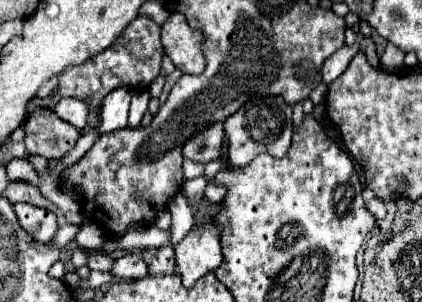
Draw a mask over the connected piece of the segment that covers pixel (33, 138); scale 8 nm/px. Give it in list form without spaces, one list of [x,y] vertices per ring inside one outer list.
[[[39,108],[23,124],[25,146],[29,154],[39,154],[43,158],[65,156],[81,136],[81,130],[63,122],[53,110]]]

